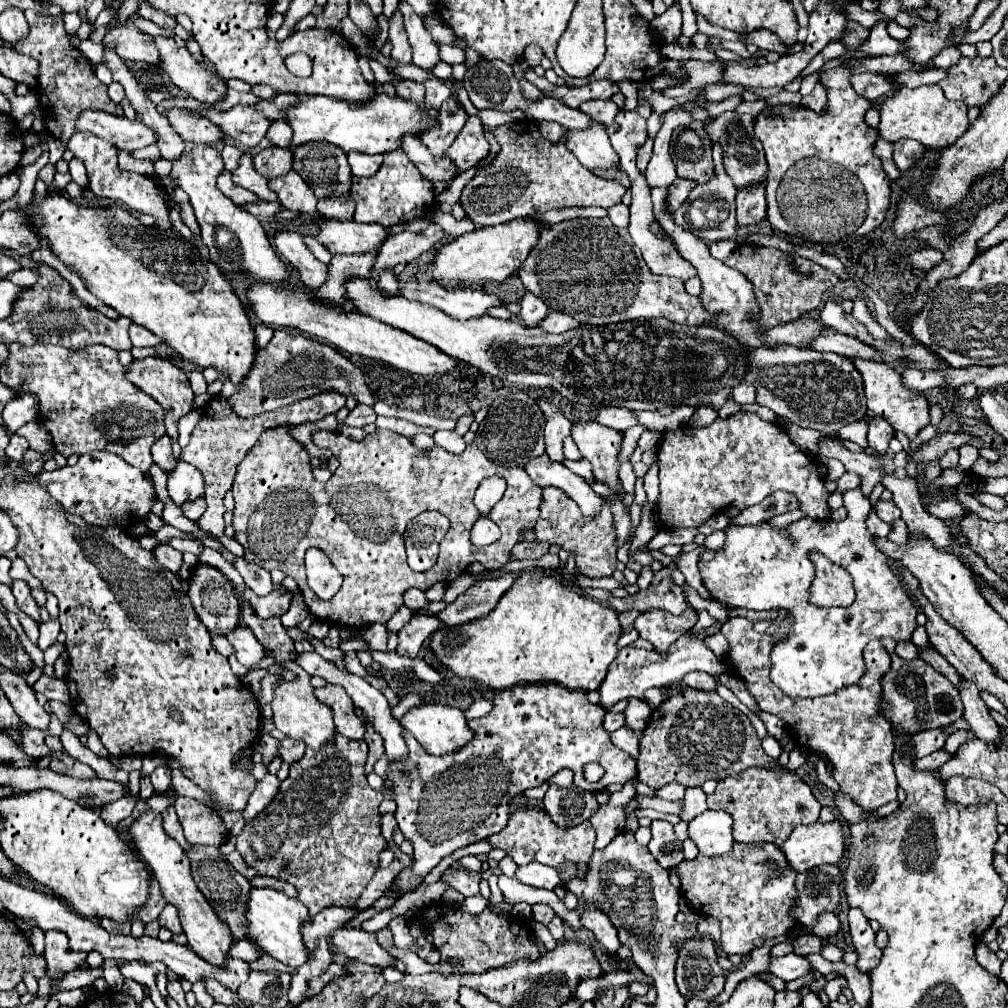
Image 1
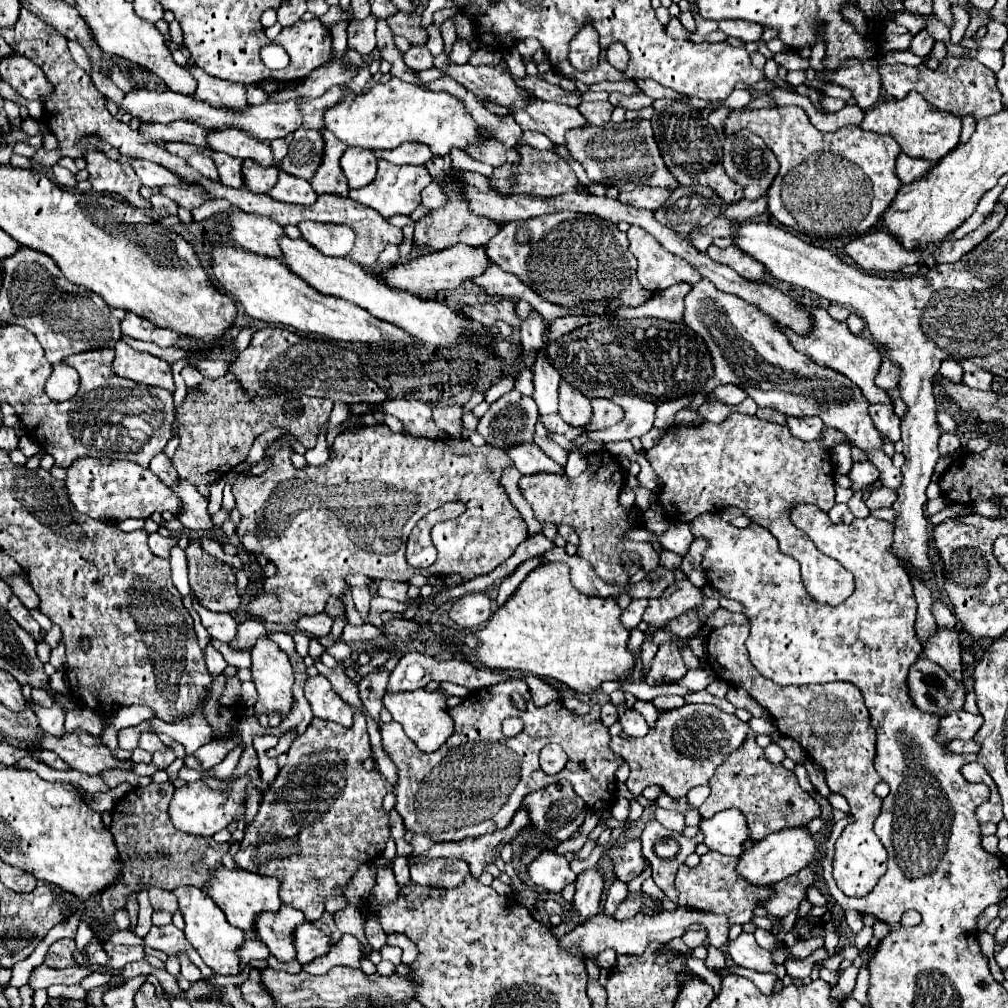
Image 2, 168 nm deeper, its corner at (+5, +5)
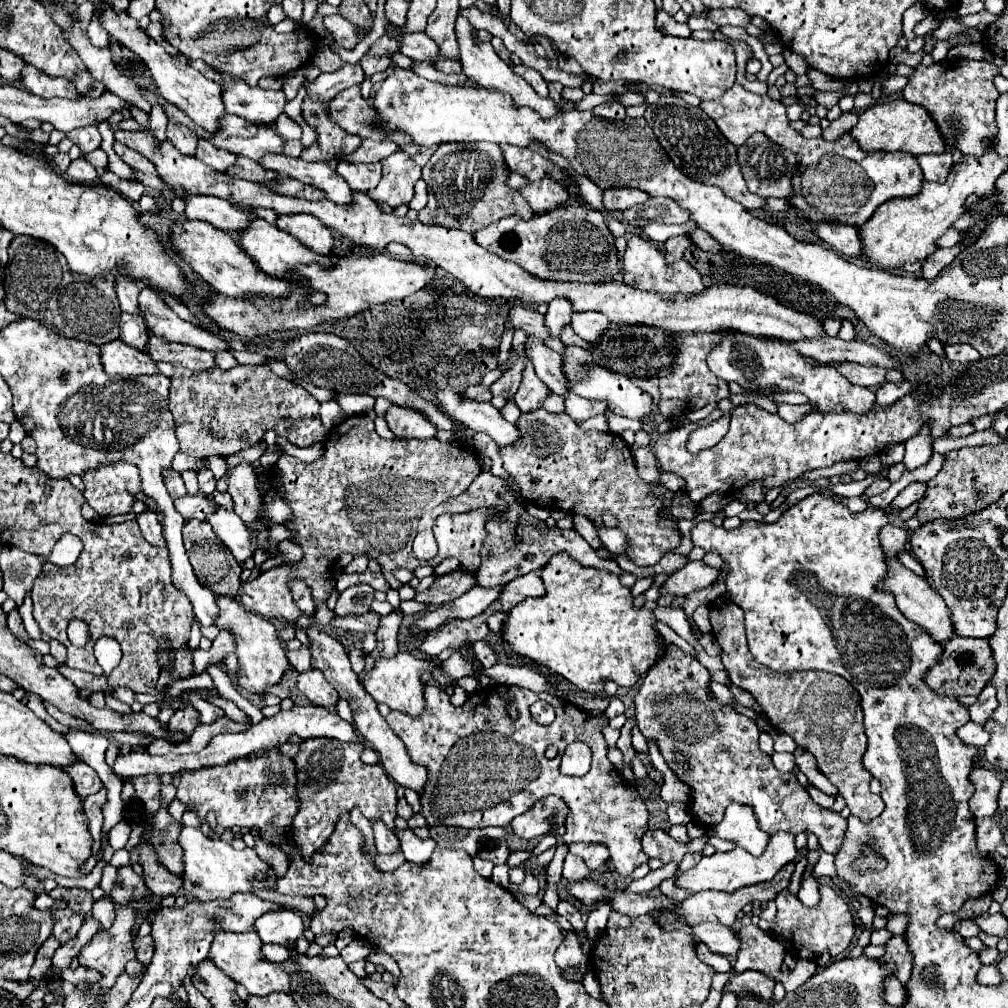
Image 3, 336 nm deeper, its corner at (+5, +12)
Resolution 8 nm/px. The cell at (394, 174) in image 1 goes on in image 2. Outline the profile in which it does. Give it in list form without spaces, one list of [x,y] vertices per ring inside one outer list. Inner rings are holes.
[[[379,159],[379,169],[375,179],[361,187],[361,189],[349,189],[349,197],[361,205],[367,205],[371,209],[375,209],[377,213],[381,213],[385,219],[403,213],[409,215],[415,207],[419,207],[421,203],[421,191],[431,183],[431,175],[427,171],[427,167],[421,165],[393,165],[385,159]]]

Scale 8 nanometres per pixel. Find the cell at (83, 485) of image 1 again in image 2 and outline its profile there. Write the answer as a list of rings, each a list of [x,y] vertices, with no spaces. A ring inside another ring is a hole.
[[[81,457],[67,467],[65,489],[71,505],[93,519],[99,519],[107,525],[117,525],[129,517],[147,519],[151,513],[179,509],[179,499],[165,483],[159,483],[147,467],[139,467],[127,459],[99,459],[99,457]]]

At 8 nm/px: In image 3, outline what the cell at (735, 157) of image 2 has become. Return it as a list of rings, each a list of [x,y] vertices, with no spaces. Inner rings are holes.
[[[755,134],[747,140],[747,144],[743,144],[739,148],[739,166],[741,166],[743,178],[753,194],[759,194],[763,198],[791,198],[791,196],[795,196],[791,178],[797,174],[799,162],[793,152],[771,142],[767,136]]]

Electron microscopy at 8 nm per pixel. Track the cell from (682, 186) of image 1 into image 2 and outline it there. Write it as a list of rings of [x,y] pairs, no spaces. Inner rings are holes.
[[[637,185],[633,191],[623,191],[619,195],[619,201],[627,203],[627,205],[633,205],[633,207],[657,211],[669,197],[671,197],[669,189],[651,187],[651,185]]]

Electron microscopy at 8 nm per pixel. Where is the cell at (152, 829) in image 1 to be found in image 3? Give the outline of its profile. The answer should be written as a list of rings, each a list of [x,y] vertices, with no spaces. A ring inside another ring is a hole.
[[[219,930],[215,934],[215,940],[211,944],[209,956],[215,960],[223,972],[227,972],[237,984],[243,984],[249,994],[253,996],[269,996],[273,992],[289,992],[289,974],[275,962],[269,962],[261,952],[263,942],[255,932],[249,934],[235,934],[235,932],[223,932]]]

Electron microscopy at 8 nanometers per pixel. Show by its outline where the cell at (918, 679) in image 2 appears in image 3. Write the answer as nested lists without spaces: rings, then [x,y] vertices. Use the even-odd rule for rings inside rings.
[[[955,636],[955,640],[949,640],[945,644],[945,652],[941,656],[941,662],[931,668],[927,674],[927,684],[935,688],[935,692],[945,696],[965,696],[965,694],[979,694],[989,680],[995,674],[995,660],[991,646],[987,638],[961,638]]]

